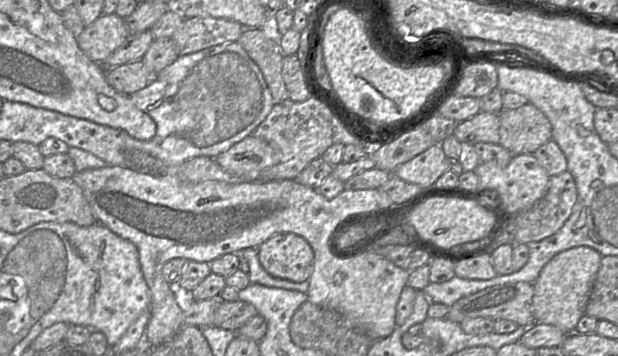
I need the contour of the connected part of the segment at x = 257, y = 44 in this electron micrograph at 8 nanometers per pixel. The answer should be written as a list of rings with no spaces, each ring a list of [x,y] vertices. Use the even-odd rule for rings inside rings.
[[[267,26],[246,29],[237,40],[262,71],[271,91],[274,105],[288,99],[282,77],[283,54],[278,46],[282,33]]]

